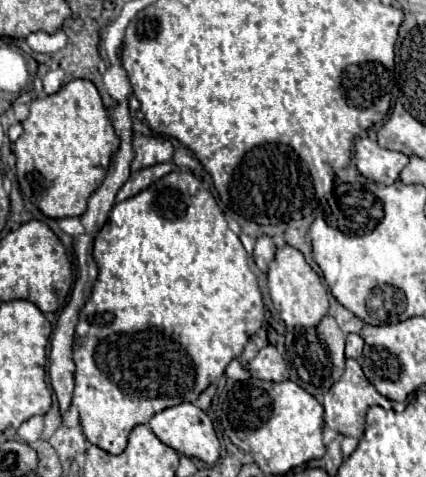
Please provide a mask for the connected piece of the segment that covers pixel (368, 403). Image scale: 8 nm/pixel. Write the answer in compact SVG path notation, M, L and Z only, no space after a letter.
M348 359L348 361L346 361L346 371L344 371L344 375L332 385L330 395L332 395L332 413L326 415L328 425L330 425L334 431L338 431L338 433L350 435L350 437L356 437L356 439L360 439L362 433L364 433L364 417L366 417L366 411L368 411L372 405L380 405L380 407L384 407L384 409L392 409L392 403L390 403L386 397L382 397L382 395L374 389L374 385L366 379L366 375L362 373L362 367L360 367L358 361L354 361L354 359Z

